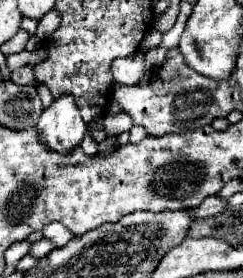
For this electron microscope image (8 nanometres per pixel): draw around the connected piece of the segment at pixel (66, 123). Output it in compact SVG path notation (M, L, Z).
M60 95L58 99L54 99L50 107L42 111L36 127L42 141L58 153L68 153L70 149L80 145L86 133L86 123L72 95Z

